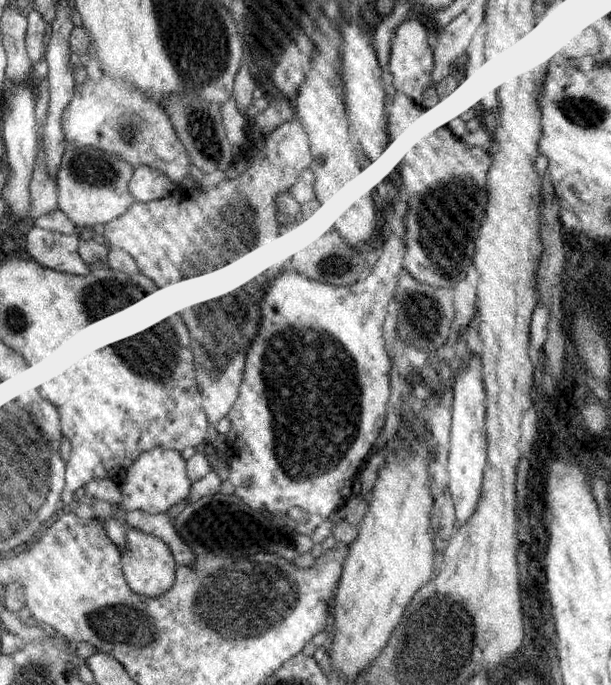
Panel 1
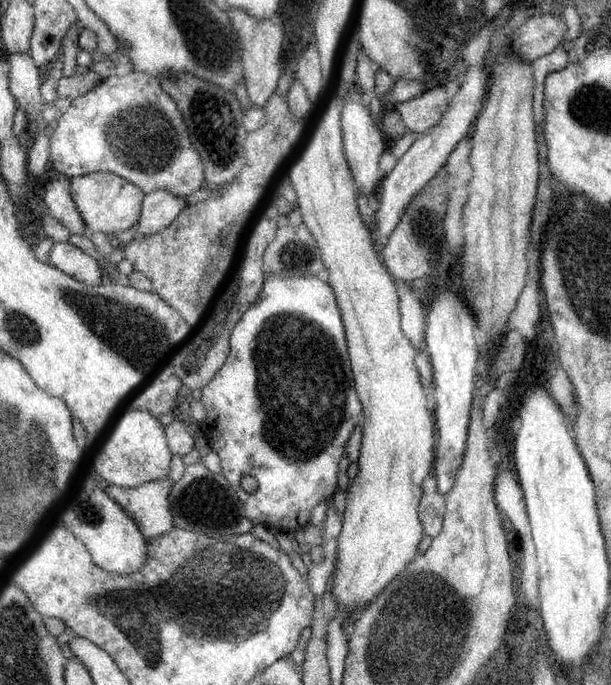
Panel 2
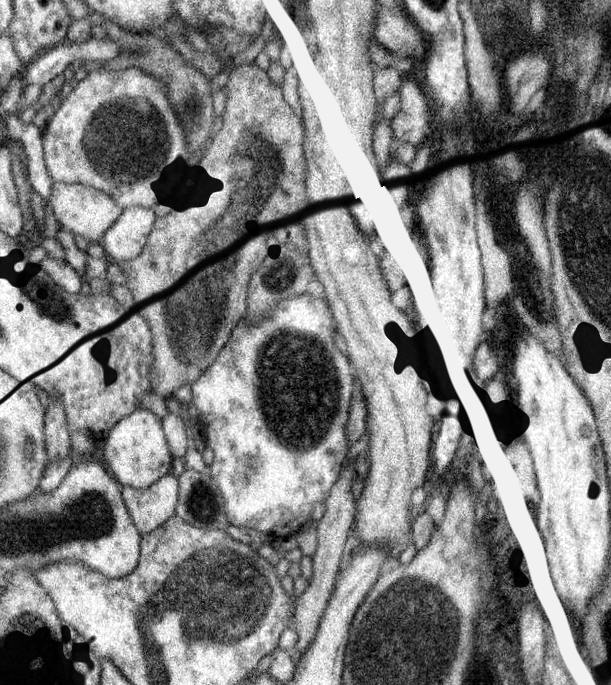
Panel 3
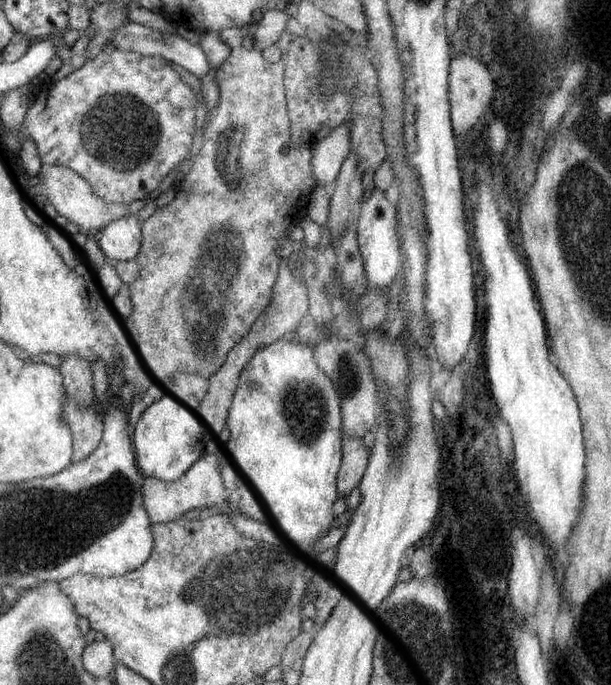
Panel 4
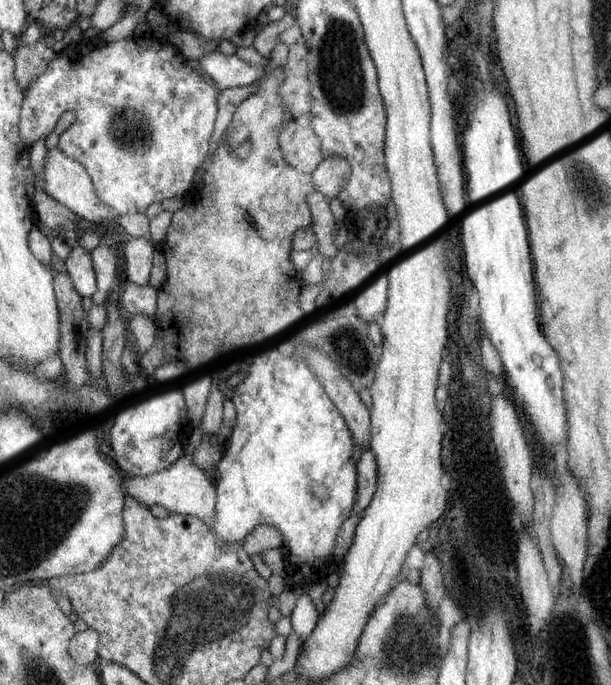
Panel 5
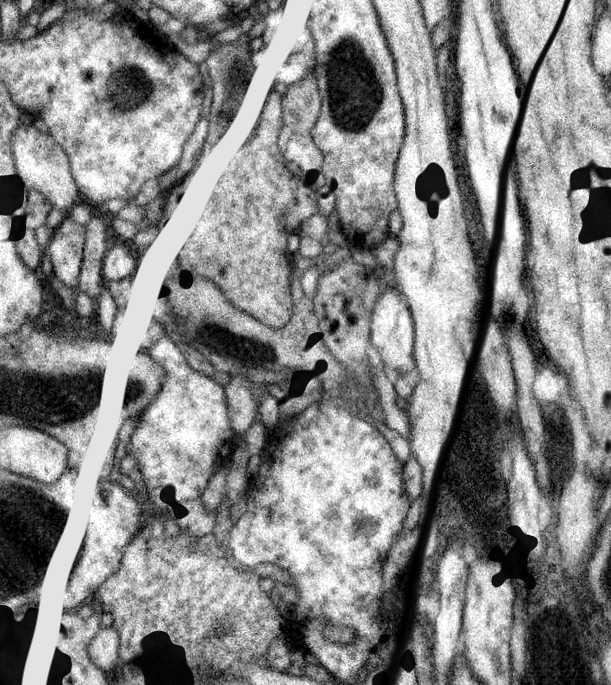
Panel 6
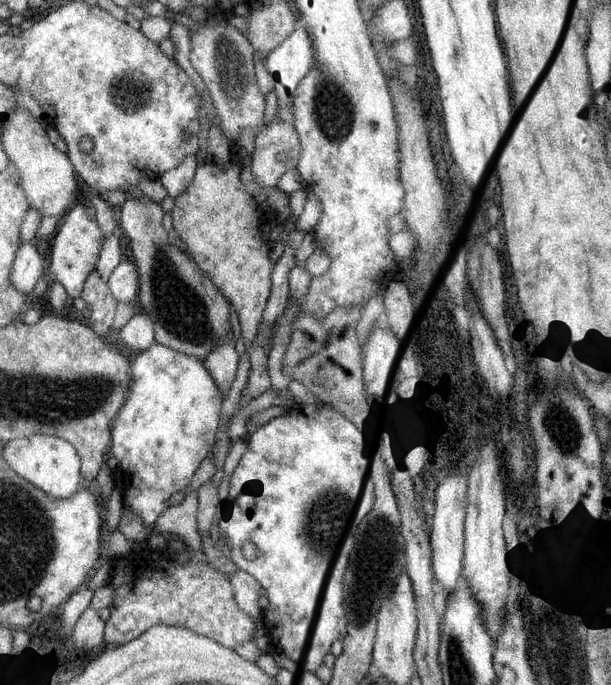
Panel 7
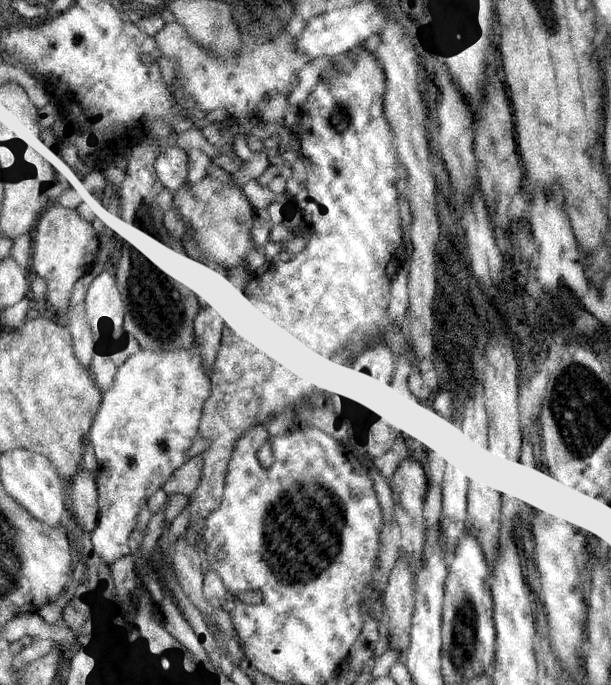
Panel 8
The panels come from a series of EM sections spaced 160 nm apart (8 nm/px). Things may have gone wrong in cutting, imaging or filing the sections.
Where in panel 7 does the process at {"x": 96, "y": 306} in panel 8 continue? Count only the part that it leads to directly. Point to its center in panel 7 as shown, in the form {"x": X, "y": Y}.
{"x": 125, "y": 283}

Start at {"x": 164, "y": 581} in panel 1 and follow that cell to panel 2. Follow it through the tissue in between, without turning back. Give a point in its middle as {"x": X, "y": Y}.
{"x": 102, "y": 524}

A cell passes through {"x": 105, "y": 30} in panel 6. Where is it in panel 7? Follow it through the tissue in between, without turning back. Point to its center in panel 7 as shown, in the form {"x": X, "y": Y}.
{"x": 99, "y": 79}

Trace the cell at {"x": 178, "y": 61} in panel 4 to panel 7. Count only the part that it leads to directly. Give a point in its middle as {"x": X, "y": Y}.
{"x": 288, "y": 65}

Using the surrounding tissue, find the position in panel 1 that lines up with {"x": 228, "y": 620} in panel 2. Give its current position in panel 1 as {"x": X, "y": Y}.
{"x": 236, "y": 627}

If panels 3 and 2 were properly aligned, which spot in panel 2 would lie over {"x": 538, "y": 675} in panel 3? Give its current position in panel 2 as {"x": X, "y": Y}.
{"x": 542, "y": 671}

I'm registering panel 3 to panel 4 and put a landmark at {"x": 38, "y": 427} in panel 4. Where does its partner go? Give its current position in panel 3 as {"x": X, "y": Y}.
{"x": 18, "y": 434}

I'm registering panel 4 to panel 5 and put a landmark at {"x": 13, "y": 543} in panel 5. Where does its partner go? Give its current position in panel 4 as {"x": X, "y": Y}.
{"x": 32, "y": 554}

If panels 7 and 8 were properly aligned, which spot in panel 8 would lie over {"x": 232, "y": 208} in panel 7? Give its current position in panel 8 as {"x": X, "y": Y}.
{"x": 235, "y": 191}

